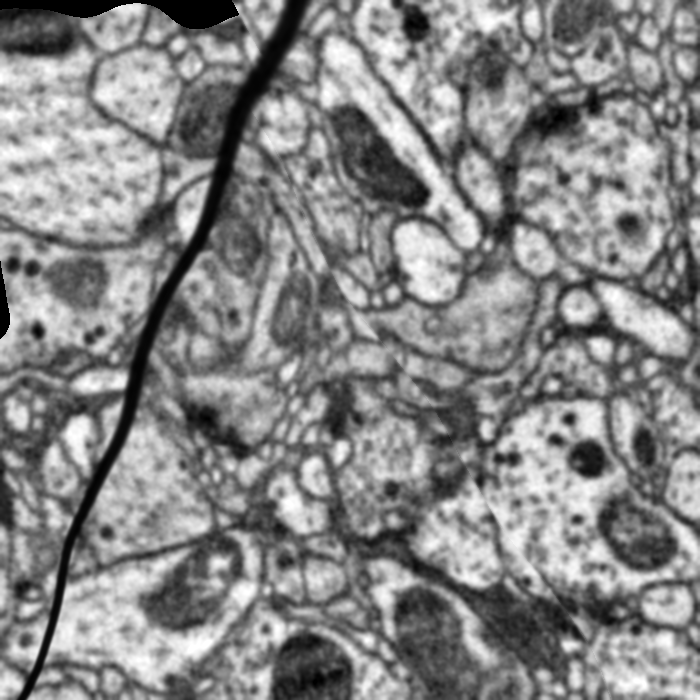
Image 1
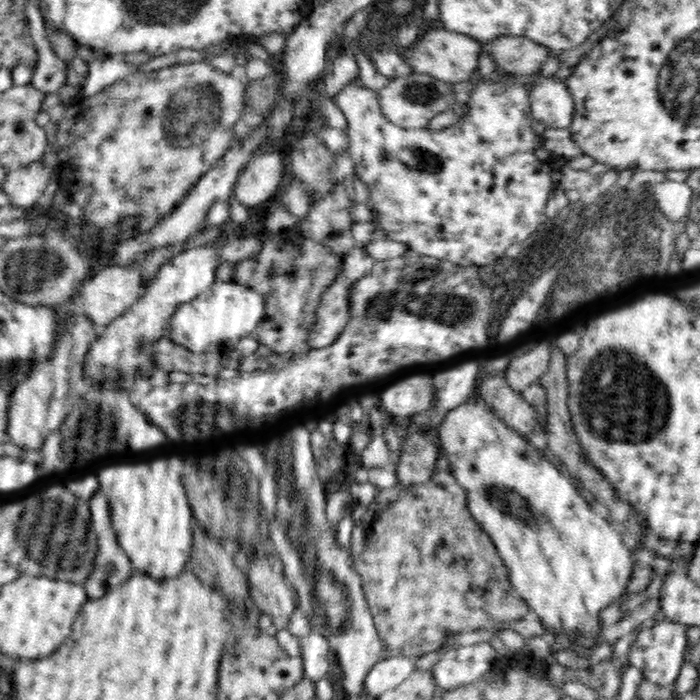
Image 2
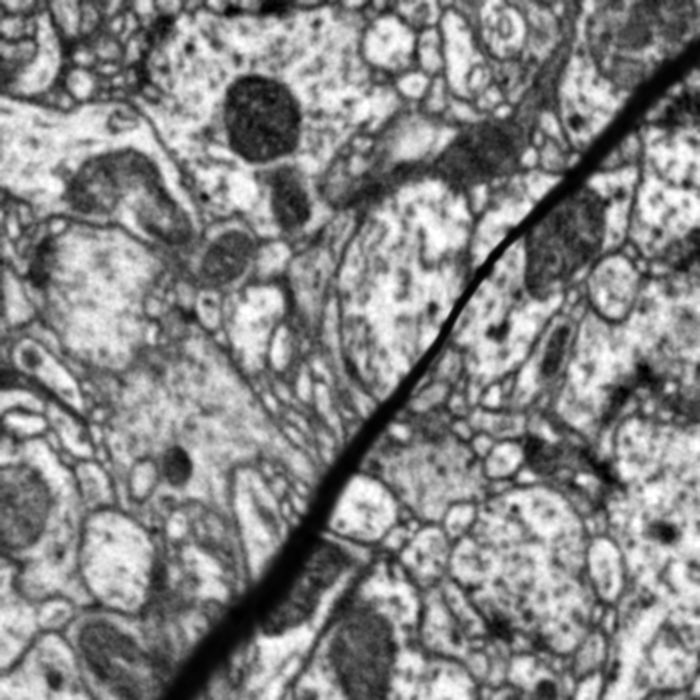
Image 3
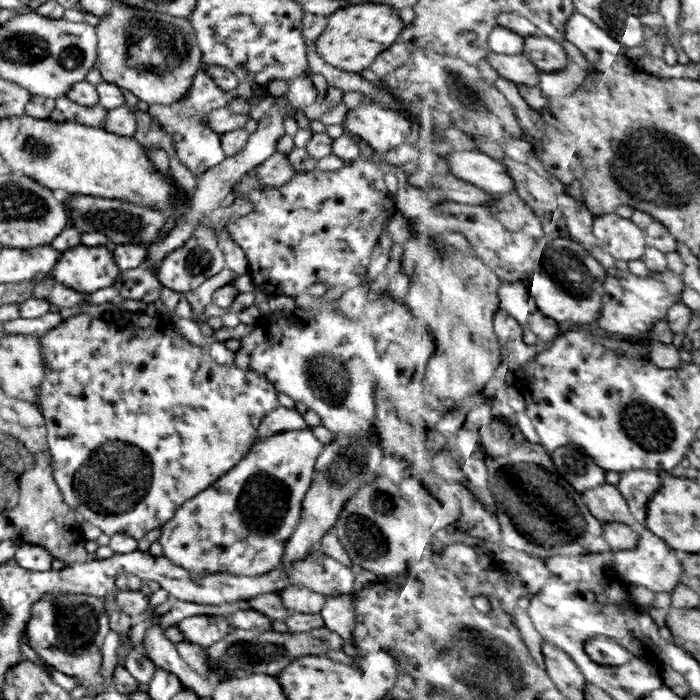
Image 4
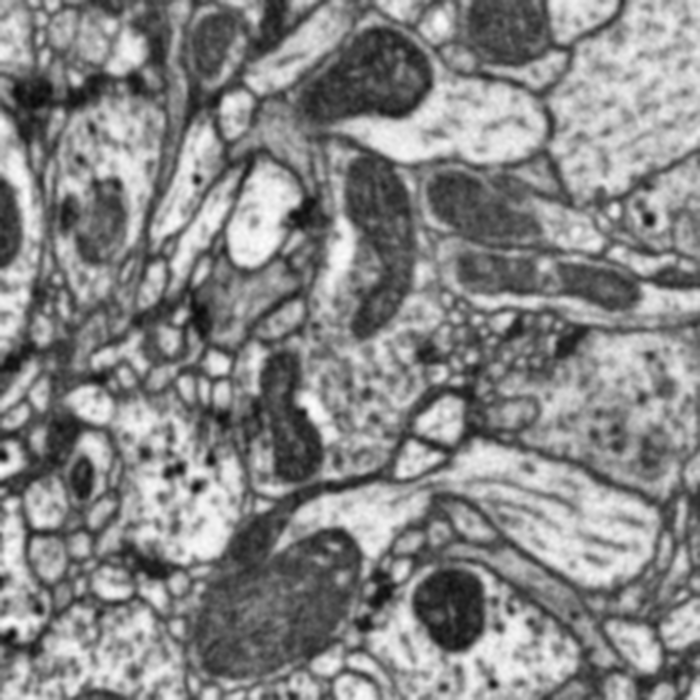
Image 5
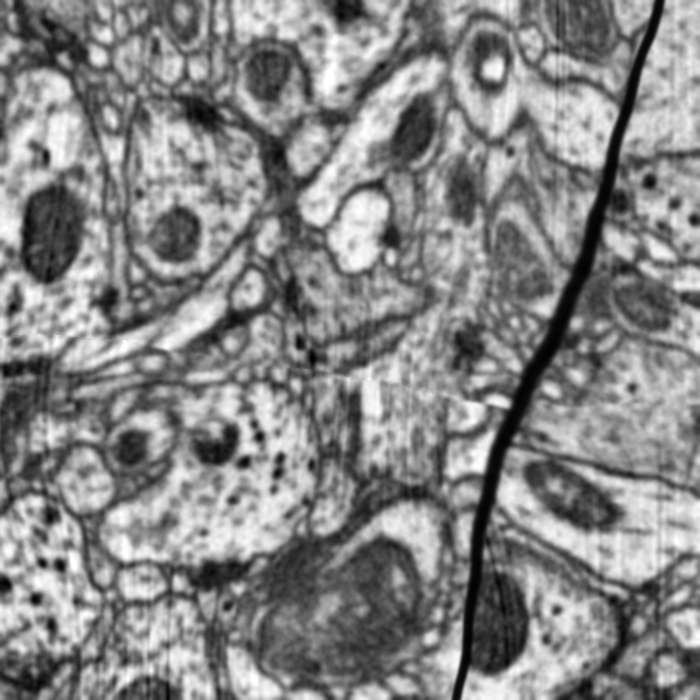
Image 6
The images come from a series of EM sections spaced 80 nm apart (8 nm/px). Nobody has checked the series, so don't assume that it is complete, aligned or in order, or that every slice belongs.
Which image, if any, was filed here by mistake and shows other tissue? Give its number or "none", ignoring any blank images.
4

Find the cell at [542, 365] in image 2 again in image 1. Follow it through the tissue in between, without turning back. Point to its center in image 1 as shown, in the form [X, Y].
[325, 579]

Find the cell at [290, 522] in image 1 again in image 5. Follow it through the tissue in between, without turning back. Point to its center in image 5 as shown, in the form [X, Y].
[414, 458]

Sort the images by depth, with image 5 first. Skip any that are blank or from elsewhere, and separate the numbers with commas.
5, 2, 6, 1, 3

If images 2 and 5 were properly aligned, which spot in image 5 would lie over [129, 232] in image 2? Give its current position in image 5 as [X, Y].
[182, 149]

